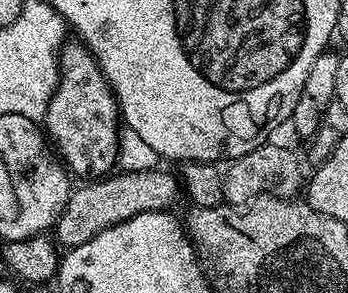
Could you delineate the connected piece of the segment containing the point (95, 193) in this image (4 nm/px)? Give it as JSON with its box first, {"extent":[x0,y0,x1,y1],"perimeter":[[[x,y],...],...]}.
{"extent":[55,170,179,249],"perimeter":[[[154,170],[152,172],[123,172],[106,175],[104,178],[85,182],[82,188],[74,187],[67,198],[67,206],[63,206],[63,214],[59,214],[55,225],[55,240],[62,249],[78,248],[83,242],[91,242],[95,234],[123,222],[127,218],[135,218],[148,212],[164,212],[172,209],[179,196],[179,180],[169,172]]]}

